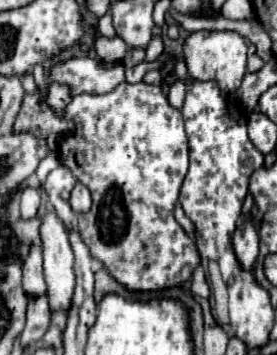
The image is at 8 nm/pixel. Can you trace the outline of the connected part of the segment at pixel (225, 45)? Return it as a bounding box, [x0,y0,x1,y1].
[184,31,246,97]

